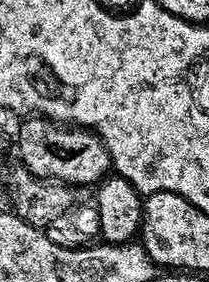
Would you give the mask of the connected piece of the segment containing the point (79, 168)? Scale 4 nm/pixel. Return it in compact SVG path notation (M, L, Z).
M26 116L18 126L18 158L38 178L94 188L111 173L108 148L93 130L63 124L45 116Z

